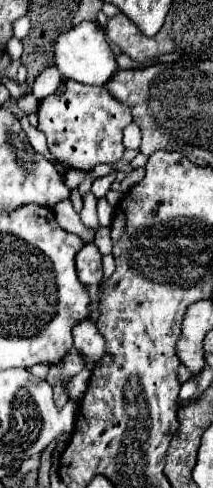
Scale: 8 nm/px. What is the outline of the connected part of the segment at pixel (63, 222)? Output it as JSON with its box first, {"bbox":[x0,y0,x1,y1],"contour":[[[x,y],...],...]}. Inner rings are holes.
{"bbox":[53,200,95,244],"contour":[[[69,200],[59,202],[53,208],[53,212],[55,214],[55,220],[61,228],[77,234],[85,244],[87,244],[87,242],[93,242],[93,236],[95,236],[93,228],[85,226],[85,224],[79,220],[79,214],[75,214],[75,210],[73,210],[73,206],[71,206]]]}

